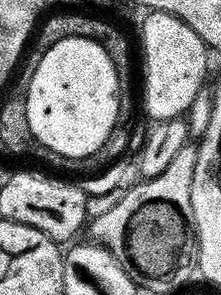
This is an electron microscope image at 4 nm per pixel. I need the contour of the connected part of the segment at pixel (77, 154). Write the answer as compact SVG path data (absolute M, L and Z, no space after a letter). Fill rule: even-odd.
M71 36L54 42L54 46L50 46L50 50L46 50L46 54L35 61L28 83L26 118L30 122L33 141L39 147L41 144L44 150L56 152L69 161L79 162L91 158L112 137L112 131L121 119L120 91L122 85L116 77L116 67L98 42L81 36Z

